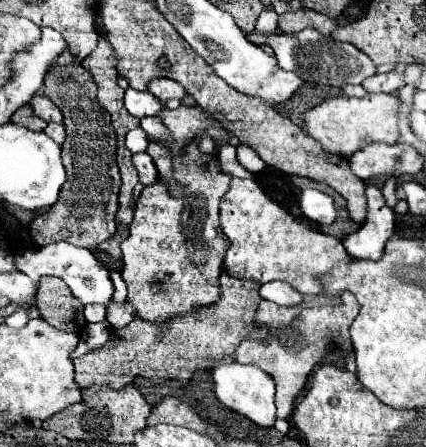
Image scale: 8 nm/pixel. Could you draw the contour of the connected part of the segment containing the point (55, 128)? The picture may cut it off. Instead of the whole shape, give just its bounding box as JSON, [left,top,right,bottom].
[45,123,65,145]

